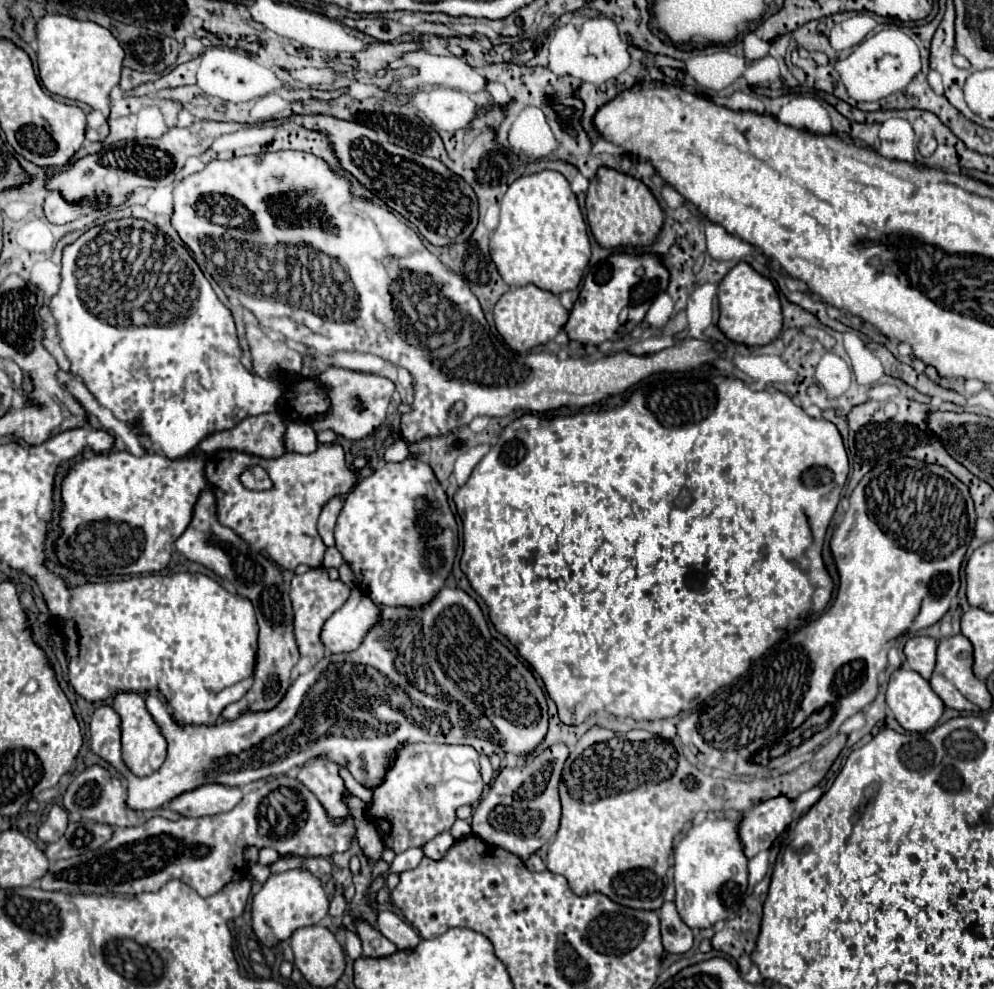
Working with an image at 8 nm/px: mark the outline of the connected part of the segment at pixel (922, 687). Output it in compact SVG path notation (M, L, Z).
M900 667L890 675L888 689L886 689L886 705L890 707L896 721L906 731L918 731L918 733L924 733L924 731L932 729L938 723L938 719L942 717L942 713L944 713L944 703L932 691L930 683L926 679L922 679L916 671L908 669L908 667Z

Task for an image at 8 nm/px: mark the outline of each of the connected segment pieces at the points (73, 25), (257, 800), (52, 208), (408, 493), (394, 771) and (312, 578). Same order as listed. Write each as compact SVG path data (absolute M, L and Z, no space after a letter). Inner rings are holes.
M46 15L44 19L38 21L38 71L44 87L50 93L56 93L60 97L68 97L74 101L82 101L90 105L92 109L102 111L106 117L110 113L110 91L120 83L120 73L122 73L122 61L124 61L124 49L116 41L116 37L92 23L92 21L78 21L70 19L66 15Z
M280 775L260 789L248 791L228 813L200 819L180 817L178 821L152 817L150 823L140 827L114 829L112 839L100 849L52 863L48 873L40 877L40 889L70 895L140 895L158 891L170 879L178 879L190 885L200 897L210 897L226 883L246 877L244 849L250 845L258 849L272 847L280 855L330 857L348 851L354 835L354 819L350 815L338 823L298 779ZM260 819L264 819L264 827L260 827Z
M52 191L44 201L44 215L54 225L70 223L70 221L78 219L82 213L84 213L84 203L78 203L78 205L66 203L56 191Z
M410 457L402 463L386 463L382 469L376 469L372 475L362 479L344 501L334 537L336 549L350 565L358 589L368 593L372 601L382 605L420 607L424 603L430 603L450 575L458 549L458 527L448 507L446 493L430 465L422 463L416 457Z
M412 743L396 753L384 781L374 789L368 805L368 821L380 831L384 845L394 853L424 847L456 821L456 809L474 805L482 797L480 755L468 745Z
M310 569L304 575L294 575L290 587L290 599L294 607L294 635L300 649L300 655L308 655L318 659L318 643L321 644L320 633L328 617L337 611L344 601L350 597L350 587L342 581L332 581L326 569Z

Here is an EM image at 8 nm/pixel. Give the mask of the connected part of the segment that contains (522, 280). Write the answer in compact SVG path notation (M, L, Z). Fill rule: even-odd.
M548 169L520 177L508 187L500 207L500 225L490 239L490 255L504 281L510 287L536 285L556 295L576 289L590 261L590 241L566 177Z

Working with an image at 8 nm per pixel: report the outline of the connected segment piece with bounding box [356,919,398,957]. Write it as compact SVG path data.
M356 919L356 933L362 939L364 957L388 957L398 951L398 947L390 939L386 939L378 929L374 929L368 921Z

